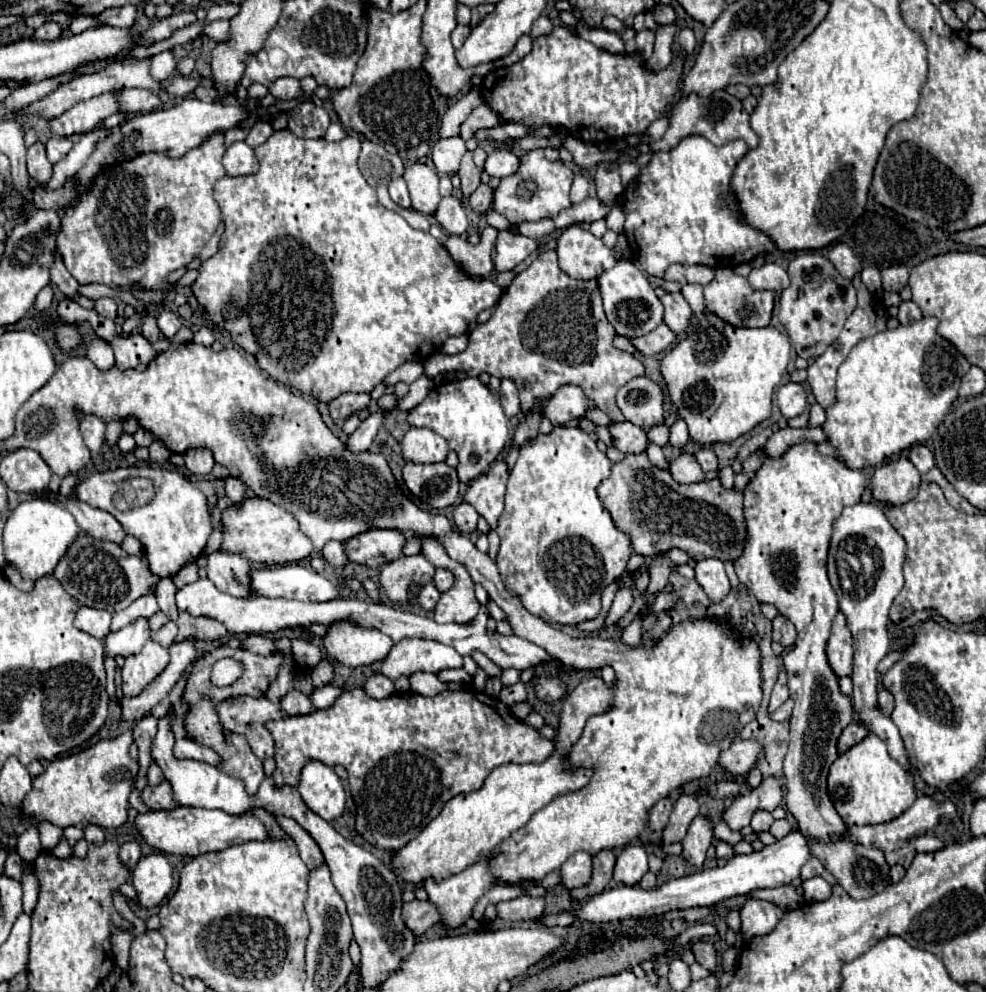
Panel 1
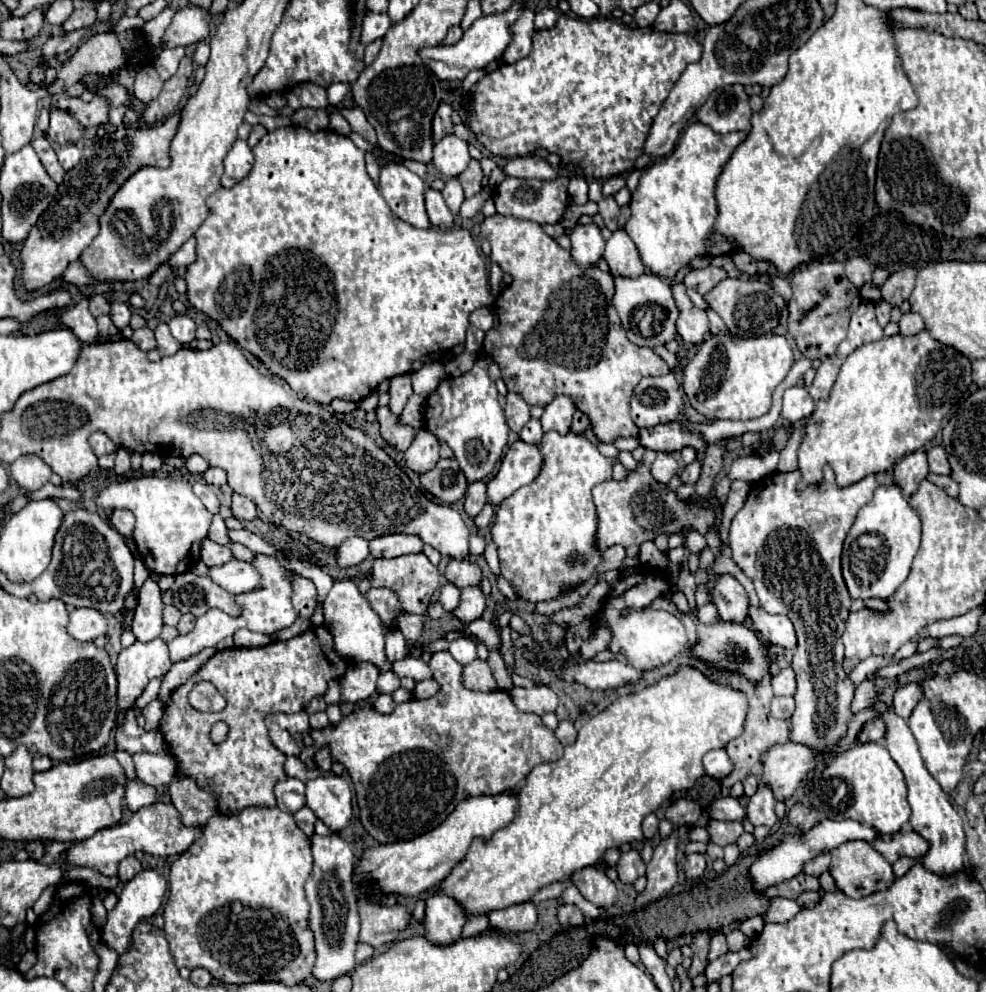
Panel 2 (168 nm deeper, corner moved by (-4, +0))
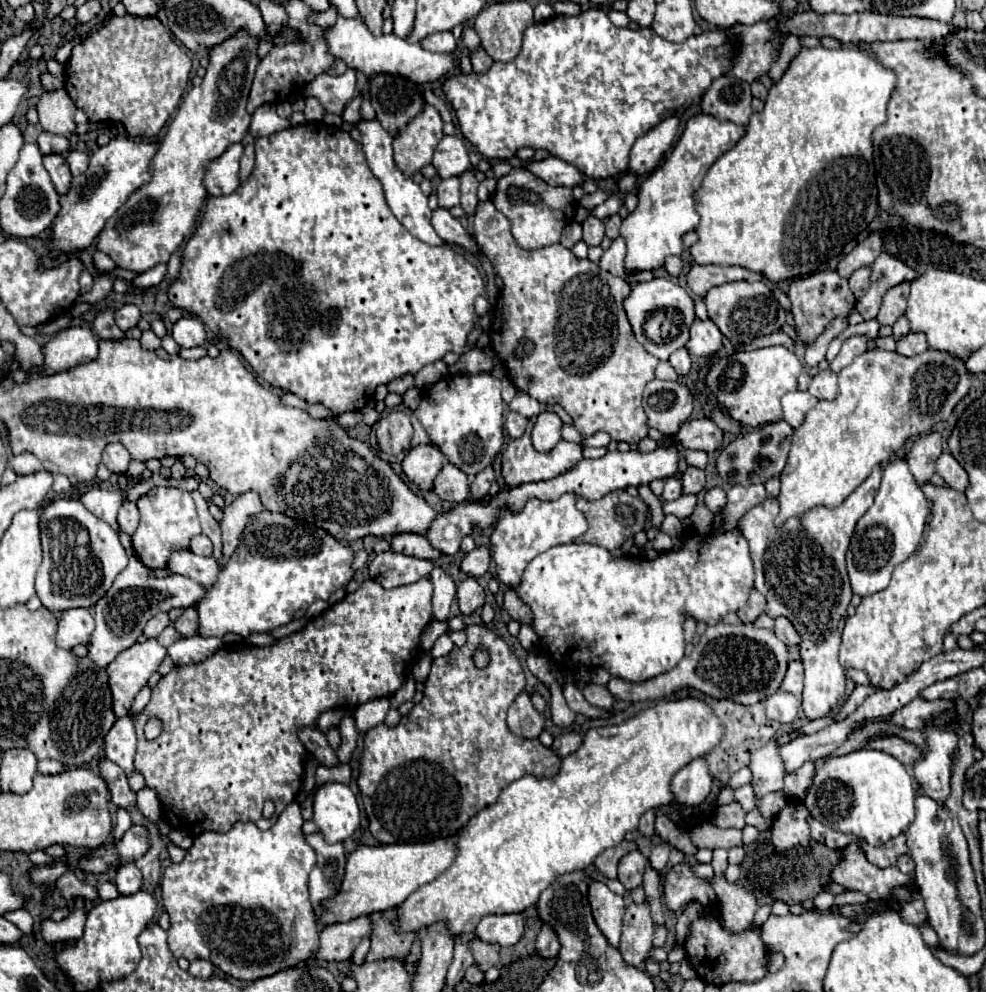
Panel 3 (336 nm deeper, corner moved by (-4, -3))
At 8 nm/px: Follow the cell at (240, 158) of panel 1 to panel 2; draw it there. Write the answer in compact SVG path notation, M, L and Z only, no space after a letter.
M236 140L224 160L224 174L220 178L220 184L224 188L232 188L250 172L252 162L254 162L254 156L250 146L244 140Z

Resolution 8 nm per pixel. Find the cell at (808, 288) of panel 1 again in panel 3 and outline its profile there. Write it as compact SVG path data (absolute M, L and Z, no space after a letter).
M818 271L808 277L794 279L790 283L788 297L792 301L792 315L794 315L794 325L796 325L796 335L798 341L804 345L812 345L818 335L826 331L826 327L836 319L836 317L848 317L850 311L856 305L854 295L850 295L848 279L840 277L838 271Z

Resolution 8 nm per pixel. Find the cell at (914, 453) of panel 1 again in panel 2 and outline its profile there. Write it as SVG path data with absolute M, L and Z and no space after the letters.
M934 446L932 450L928 450L928 464L930 464L930 472L932 474L950 476L950 464L948 464L948 458L946 458L944 448Z

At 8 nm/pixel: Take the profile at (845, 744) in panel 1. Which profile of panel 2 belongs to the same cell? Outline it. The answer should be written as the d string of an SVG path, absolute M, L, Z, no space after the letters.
M874 718L868 722L860 734L860 742L884 742L884 722L882 718Z

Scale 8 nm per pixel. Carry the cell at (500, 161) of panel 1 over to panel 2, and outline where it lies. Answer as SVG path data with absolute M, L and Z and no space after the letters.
M516 156L510 158L508 164L504 166L506 176L516 176L516 178L538 178L538 180L552 180L558 178L558 170L550 166L542 158L534 156Z

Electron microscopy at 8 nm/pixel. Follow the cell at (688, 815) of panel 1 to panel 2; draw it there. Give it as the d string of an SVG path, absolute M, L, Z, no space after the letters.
M676 832L662 840L656 848L654 848L654 856L648 864L648 884L644 888L644 892L640 892L634 900L634 910L642 910L648 904L656 902L662 894L666 894L678 880L678 868L676 868L676 842L678 836Z

